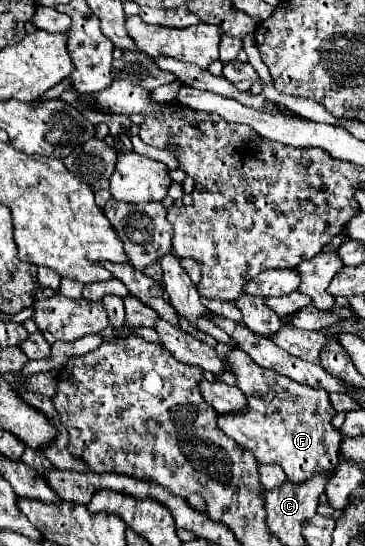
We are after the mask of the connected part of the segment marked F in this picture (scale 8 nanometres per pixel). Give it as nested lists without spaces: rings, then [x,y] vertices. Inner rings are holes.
[[[230,350],[226,358],[238,378],[236,386],[248,396],[248,408],[218,416],[220,430],[244,450],[252,452],[260,464],[280,464],[288,480],[294,484],[302,484],[310,480],[310,476],[334,470],[338,464],[338,444],[342,434],[340,428],[332,426],[336,412],[330,408],[328,394],[298,384],[274,370],[264,370],[242,350]]]

